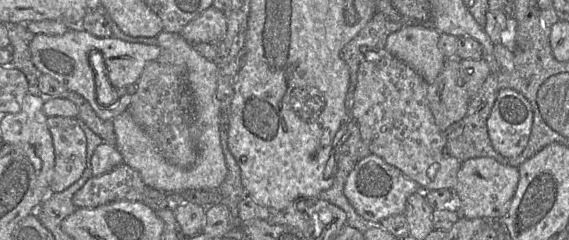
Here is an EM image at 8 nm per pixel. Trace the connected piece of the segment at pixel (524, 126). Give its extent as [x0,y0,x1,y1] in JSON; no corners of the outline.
[487,90,533,158]

